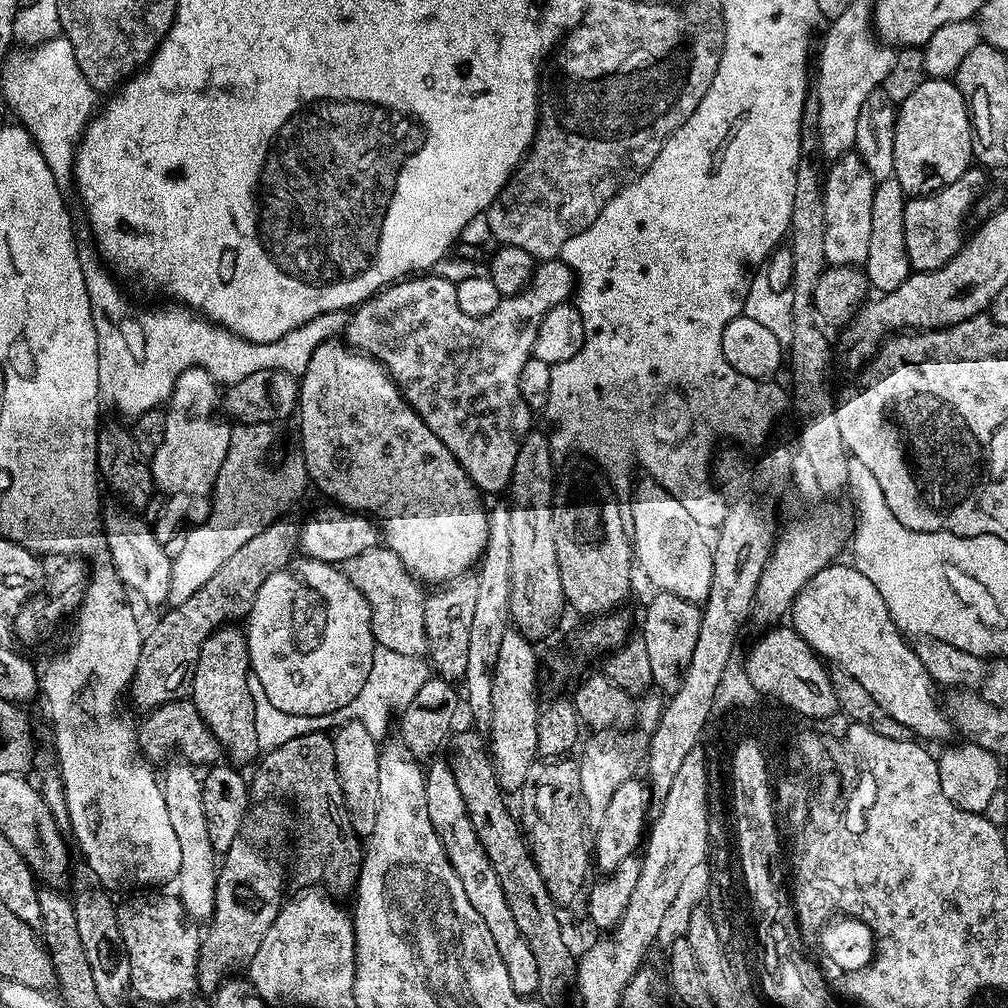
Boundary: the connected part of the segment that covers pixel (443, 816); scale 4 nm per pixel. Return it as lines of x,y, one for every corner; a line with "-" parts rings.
433,759
427,765
424,781
430,822
446,850
446,858
450,858
450,866
454,866
454,874
458,874
458,882
462,882
462,890
466,890
466,898
470,898
470,906
482,914
482,922
486,922
486,930
490,930
490,938
494,938
498,954
502,954
510,986
514,986
519,996
535,997
538,993
538,966
534,963
534,954
530,946
526,946
526,938
522,938
522,930
518,930
514,914
510,914
506,894
502,894
498,874
494,874
494,866
490,866
490,858
486,858
486,850
482,850
482,842
478,842
478,834
474,834
474,826
470,826
466,802
462,802
462,790
458,790
454,770
448,765
447,759

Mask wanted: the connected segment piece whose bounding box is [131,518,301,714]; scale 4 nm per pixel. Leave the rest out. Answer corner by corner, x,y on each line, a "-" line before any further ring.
288,519
275,520
273,524
254,534
254,538
250,538
250,542
244,543
236,553
230,554
230,558
222,562
221,568
199,590
194,590
194,594
186,598
186,602
169,607
167,609
169,612
149,632
147,629
146,635
140,641
138,666
132,679
134,691
131,693
132,704
136,708
141,708
141,713
147,714
166,702
185,699
192,691
192,679
194,670
198,666
198,654
202,650
202,642
206,642
210,634
214,634
225,624
236,624
247,618
256,604
258,590
263,589
262,585
269,580
270,574
278,574
278,570
293,563
295,556
292,555
297,555
300,547
301,525

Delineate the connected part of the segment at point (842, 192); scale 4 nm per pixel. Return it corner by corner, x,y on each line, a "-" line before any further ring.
848,153
829,165
825,173
824,206
826,212
825,253
827,265
862,266
870,246
871,203
876,181
860,156

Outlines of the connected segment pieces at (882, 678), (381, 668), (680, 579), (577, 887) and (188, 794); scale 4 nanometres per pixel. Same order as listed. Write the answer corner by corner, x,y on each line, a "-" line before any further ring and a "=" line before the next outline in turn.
833,562
814,574
792,603
790,624
821,660
837,664
843,675
856,679
890,718
911,730
913,737
929,742
954,736
952,721
941,701
936,701
937,685
922,666
915,647
907,644
905,633
896,627
874,582
851,563
=
377,645
369,660
366,682
360,686
357,697
352,698
346,707
331,709
322,715
290,714
287,709
274,706
272,700
266,698
264,684
255,676
249,677
247,686
254,701
254,727
257,728
258,746
262,752
277,749
278,746
298,738
299,735
334,732
350,721
358,722
369,731
371,737
381,741
389,735
387,732
391,720
393,723
395,715
400,714
410,704
429,677
430,668
425,659
395,653
394,650
=
644,478
632,504
630,515
630,532
632,535
633,555
637,567
644,572
653,589
677,594
678,598
695,604
705,603
709,596
713,576
713,547
707,542
705,529
687,512
686,506
665,491
651,478
=
572,758
537,759
536,763
530,767
530,774
527,775
526,782
518,791
520,827
528,841
529,848
532,849
532,857
538,866
538,874
542,874
542,882
546,882
546,890
557,906
574,903
576,895
580,891
581,895
589,883
590,832
585,825
585,811
581,807
579,766
575,759
570,759
=
175,762
162,772
162,798
166,798
166,811
170,817
170,827
178,838
182,853
182,866
174,881
182,906
193,921
211,921
216,893
218,853
210,846
210,833
206,830
206,814
202,807
202,784
197,769
187,762

